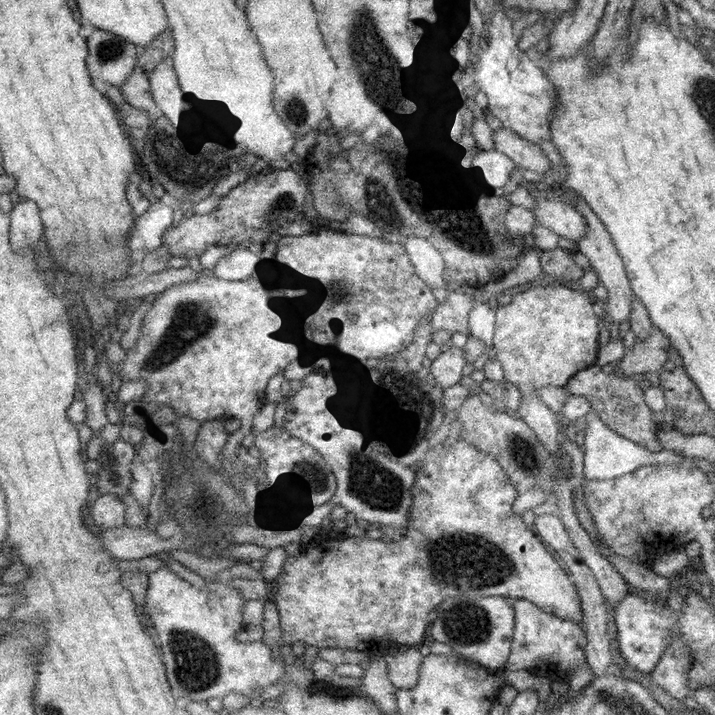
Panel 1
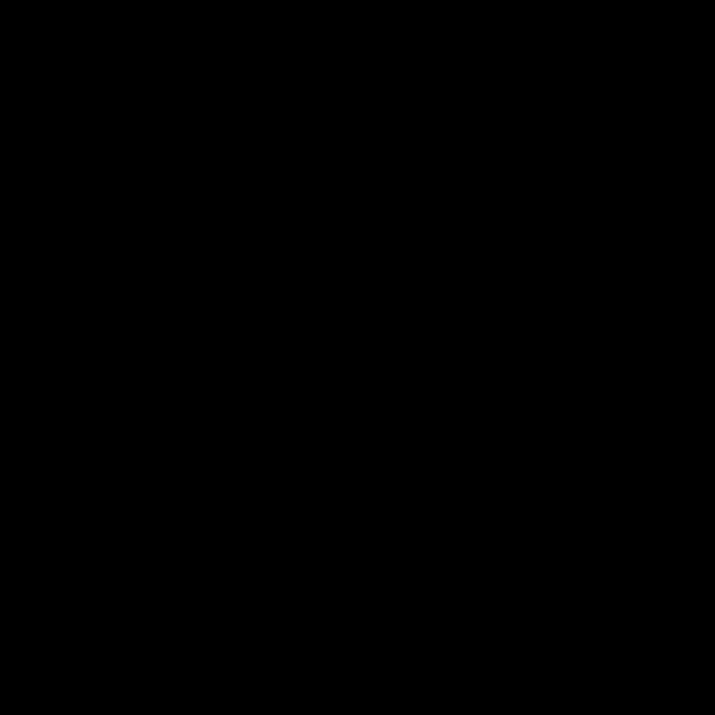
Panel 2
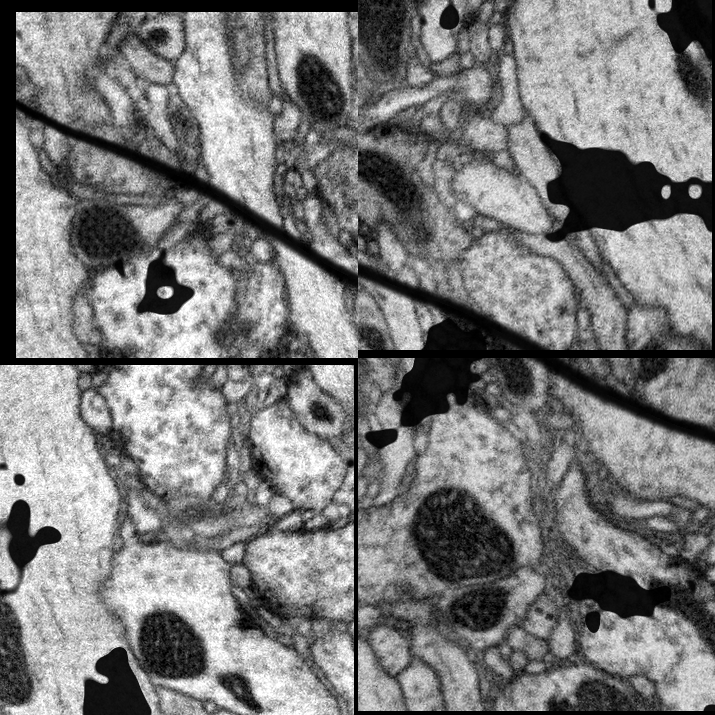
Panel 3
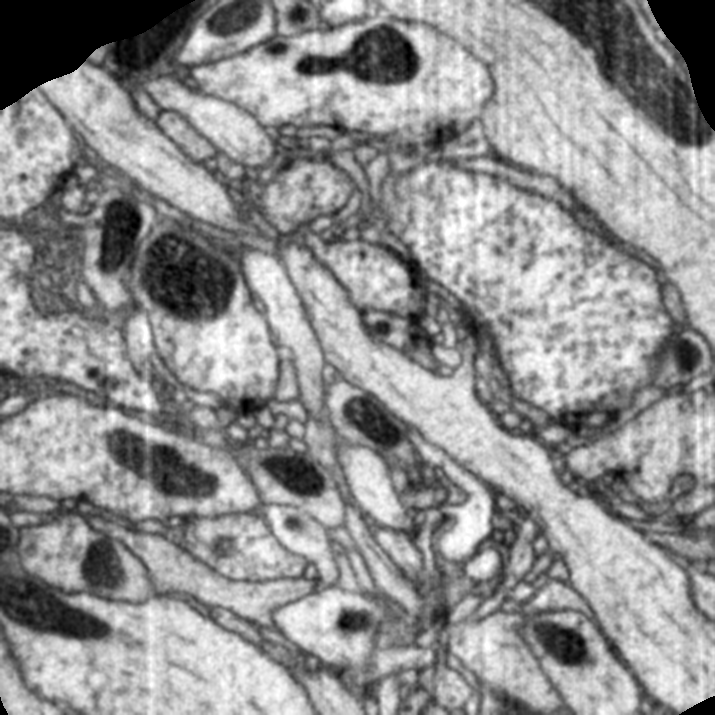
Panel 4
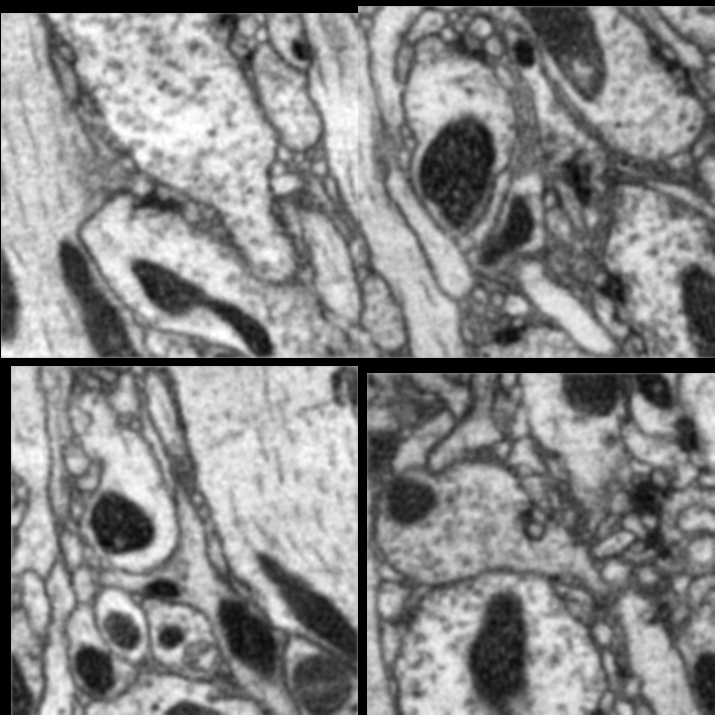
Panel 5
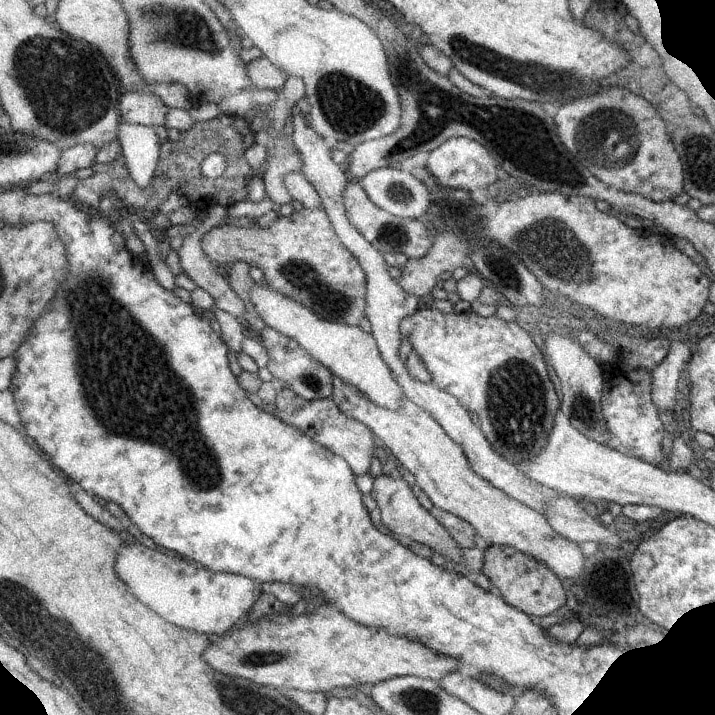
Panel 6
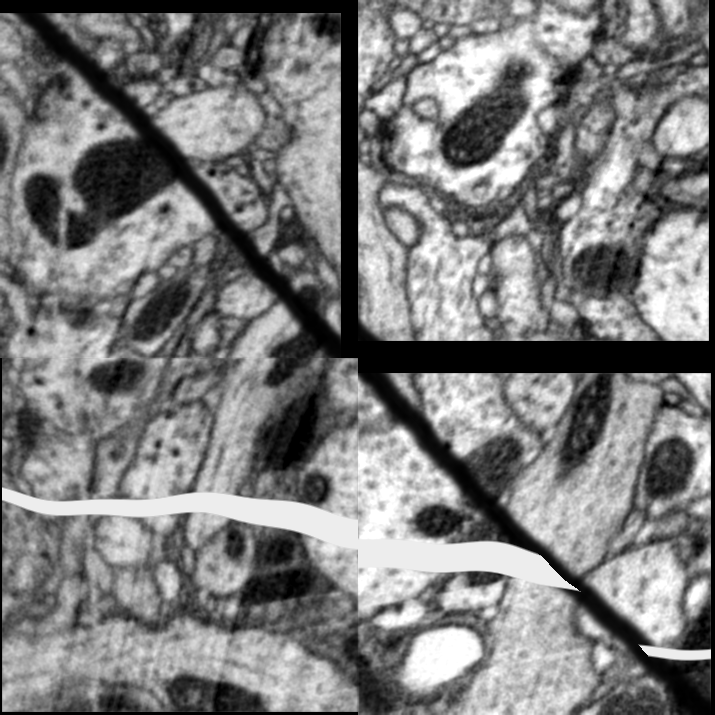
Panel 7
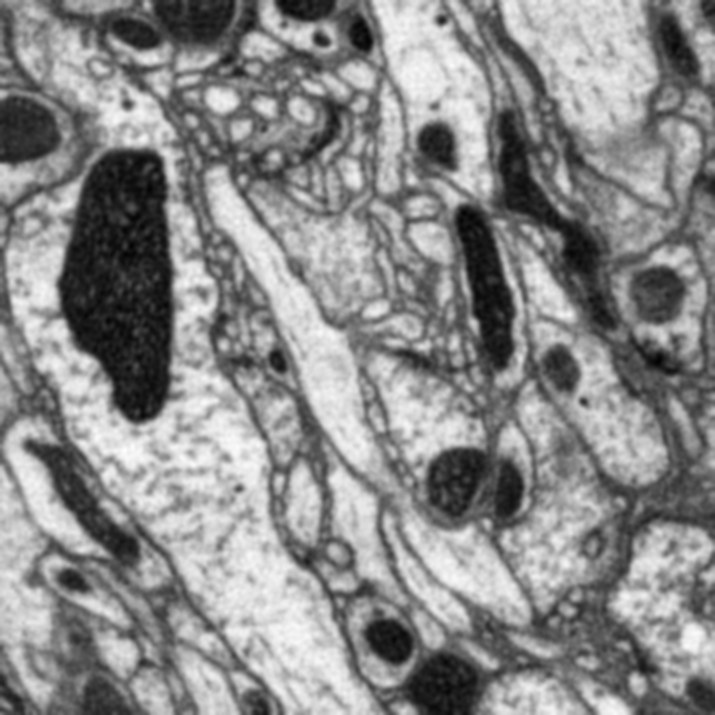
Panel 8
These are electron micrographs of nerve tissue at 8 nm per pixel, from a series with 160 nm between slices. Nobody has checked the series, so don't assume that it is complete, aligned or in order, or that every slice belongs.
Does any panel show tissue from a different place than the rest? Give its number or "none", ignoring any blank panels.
7

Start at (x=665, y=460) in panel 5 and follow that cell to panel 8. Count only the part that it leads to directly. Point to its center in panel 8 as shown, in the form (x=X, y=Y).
(x=256, y=45)

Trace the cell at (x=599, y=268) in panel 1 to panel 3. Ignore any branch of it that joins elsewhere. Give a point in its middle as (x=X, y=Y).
(x=526, y=146)

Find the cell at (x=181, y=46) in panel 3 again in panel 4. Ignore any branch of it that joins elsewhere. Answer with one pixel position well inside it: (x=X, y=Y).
(x=713, y=598)

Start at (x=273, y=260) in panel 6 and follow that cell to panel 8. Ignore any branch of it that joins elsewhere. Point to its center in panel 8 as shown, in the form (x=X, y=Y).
(x=335, y=252)

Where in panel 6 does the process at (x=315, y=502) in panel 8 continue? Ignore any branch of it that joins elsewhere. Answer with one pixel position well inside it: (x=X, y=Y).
(x=402, y=514)

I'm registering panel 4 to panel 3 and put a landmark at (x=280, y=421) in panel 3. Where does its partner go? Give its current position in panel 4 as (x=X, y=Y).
(x=400, y=300)

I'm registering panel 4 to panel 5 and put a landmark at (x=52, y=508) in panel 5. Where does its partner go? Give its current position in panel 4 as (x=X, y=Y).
(x=425, y=602)

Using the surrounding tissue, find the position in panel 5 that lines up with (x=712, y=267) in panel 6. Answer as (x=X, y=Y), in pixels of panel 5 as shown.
(x=700, y=124)

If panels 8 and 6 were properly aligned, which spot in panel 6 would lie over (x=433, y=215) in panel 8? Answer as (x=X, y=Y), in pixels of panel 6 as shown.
(x=372, y=170)

